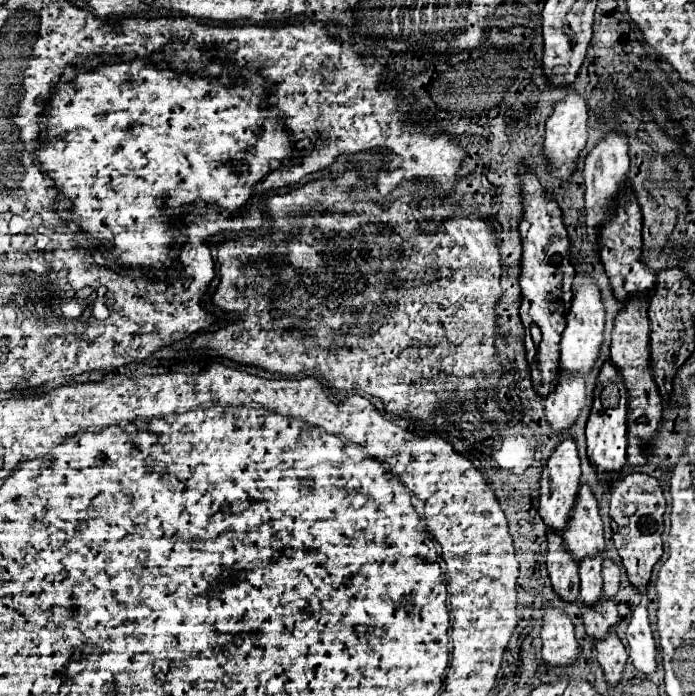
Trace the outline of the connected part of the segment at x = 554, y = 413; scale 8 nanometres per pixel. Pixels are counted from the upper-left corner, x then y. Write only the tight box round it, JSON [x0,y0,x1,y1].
[544,370,586,434]

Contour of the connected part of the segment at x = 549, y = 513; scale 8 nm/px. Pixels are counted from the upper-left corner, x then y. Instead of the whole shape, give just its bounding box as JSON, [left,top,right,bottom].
[538,438,580,534]

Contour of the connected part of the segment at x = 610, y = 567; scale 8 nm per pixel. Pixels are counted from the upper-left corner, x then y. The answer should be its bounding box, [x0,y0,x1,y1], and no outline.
[602,560,620,598]

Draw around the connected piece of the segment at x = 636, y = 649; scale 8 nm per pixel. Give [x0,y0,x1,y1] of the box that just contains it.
[626,606,656,678]

